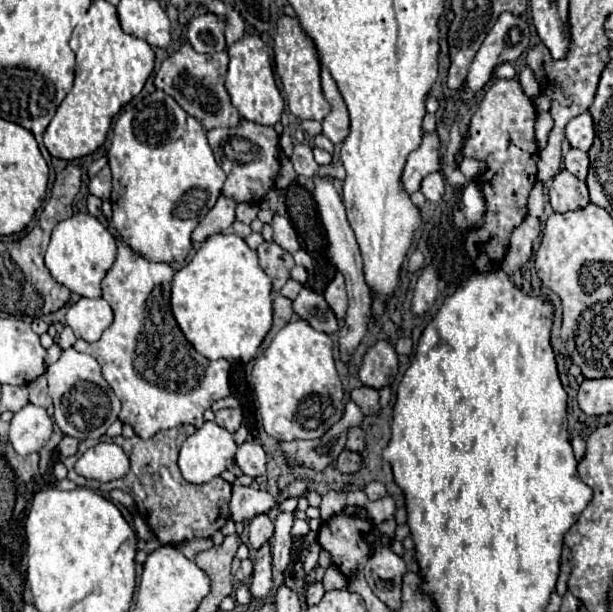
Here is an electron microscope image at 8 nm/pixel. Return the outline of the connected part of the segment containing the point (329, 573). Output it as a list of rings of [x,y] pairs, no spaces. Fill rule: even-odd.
[[[332,564],[326,569],[322,583],[325,591],[341,590],[347,587],[346,577]]]

